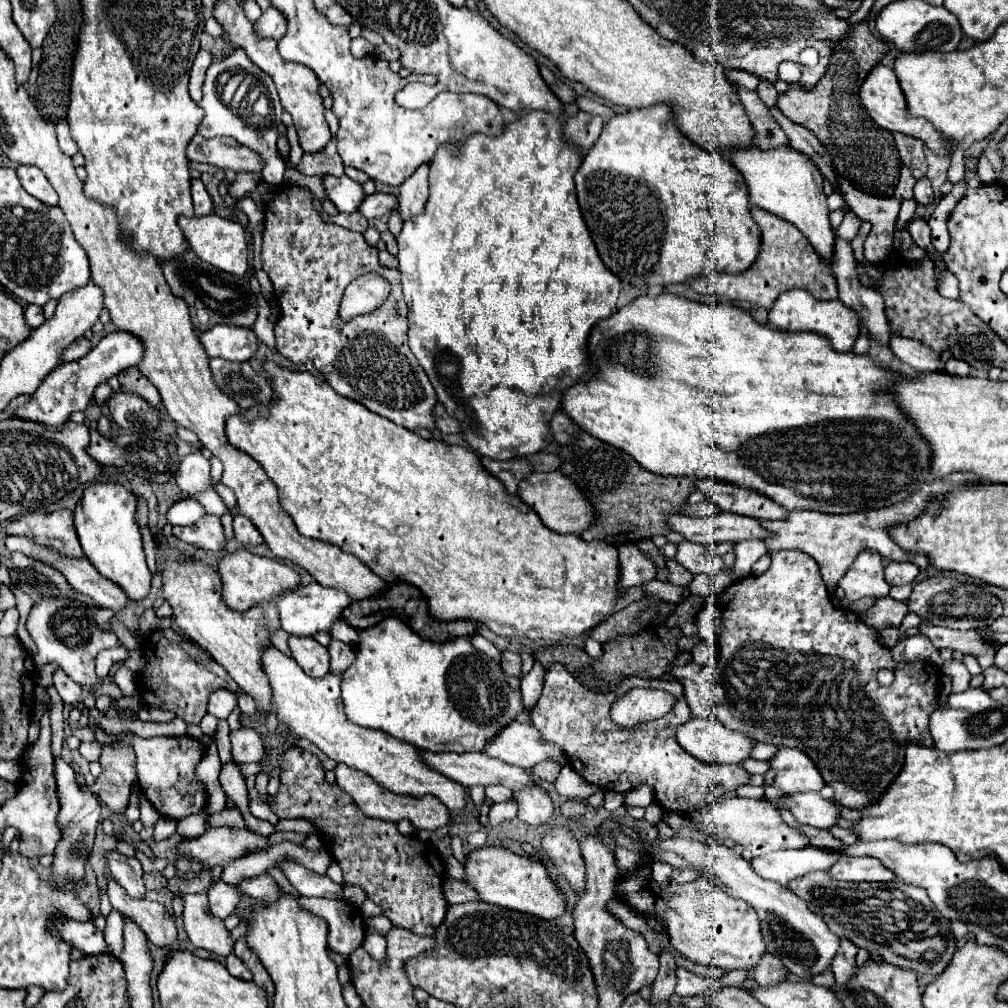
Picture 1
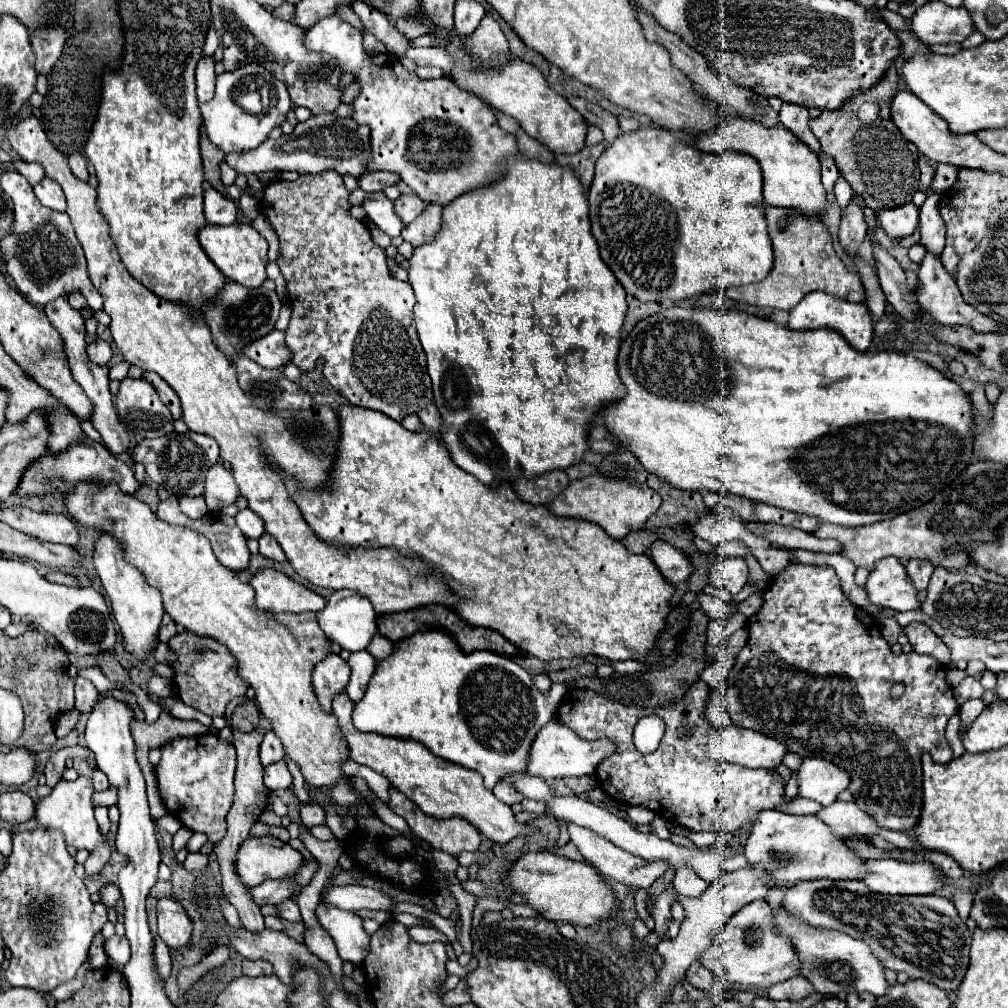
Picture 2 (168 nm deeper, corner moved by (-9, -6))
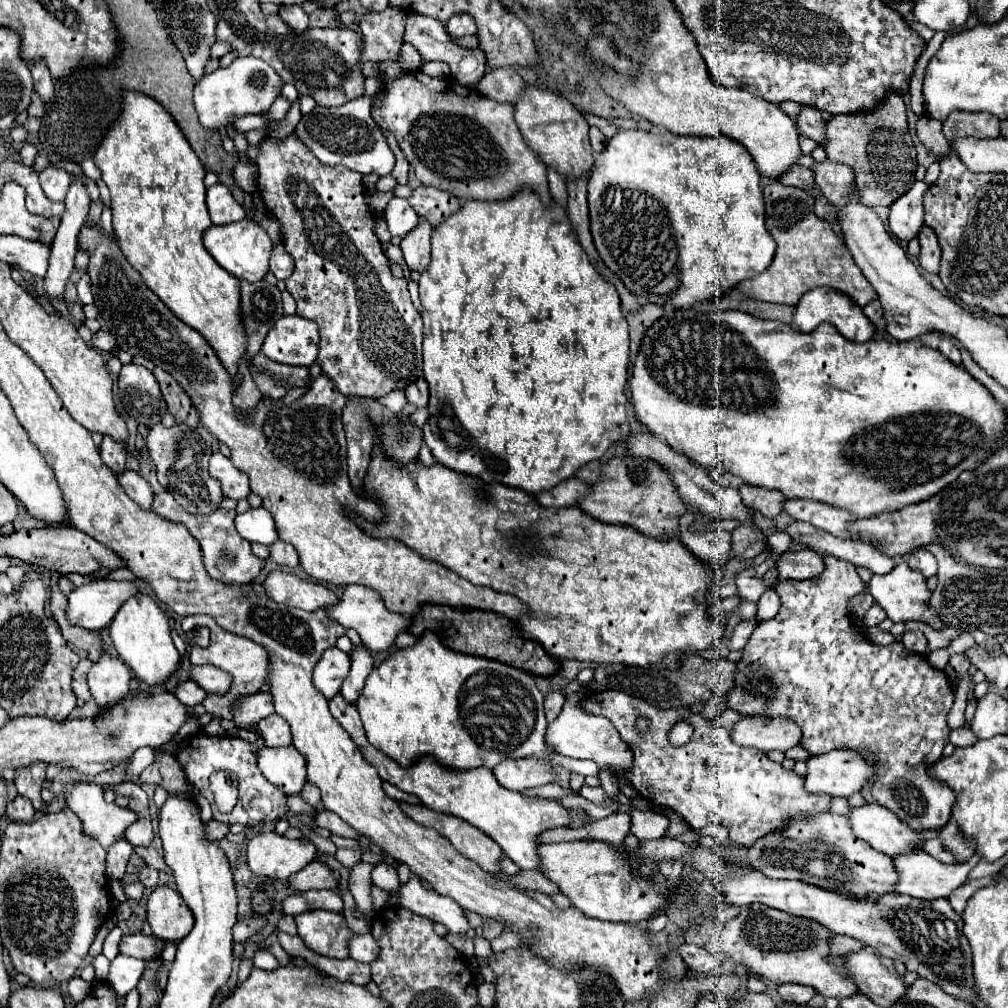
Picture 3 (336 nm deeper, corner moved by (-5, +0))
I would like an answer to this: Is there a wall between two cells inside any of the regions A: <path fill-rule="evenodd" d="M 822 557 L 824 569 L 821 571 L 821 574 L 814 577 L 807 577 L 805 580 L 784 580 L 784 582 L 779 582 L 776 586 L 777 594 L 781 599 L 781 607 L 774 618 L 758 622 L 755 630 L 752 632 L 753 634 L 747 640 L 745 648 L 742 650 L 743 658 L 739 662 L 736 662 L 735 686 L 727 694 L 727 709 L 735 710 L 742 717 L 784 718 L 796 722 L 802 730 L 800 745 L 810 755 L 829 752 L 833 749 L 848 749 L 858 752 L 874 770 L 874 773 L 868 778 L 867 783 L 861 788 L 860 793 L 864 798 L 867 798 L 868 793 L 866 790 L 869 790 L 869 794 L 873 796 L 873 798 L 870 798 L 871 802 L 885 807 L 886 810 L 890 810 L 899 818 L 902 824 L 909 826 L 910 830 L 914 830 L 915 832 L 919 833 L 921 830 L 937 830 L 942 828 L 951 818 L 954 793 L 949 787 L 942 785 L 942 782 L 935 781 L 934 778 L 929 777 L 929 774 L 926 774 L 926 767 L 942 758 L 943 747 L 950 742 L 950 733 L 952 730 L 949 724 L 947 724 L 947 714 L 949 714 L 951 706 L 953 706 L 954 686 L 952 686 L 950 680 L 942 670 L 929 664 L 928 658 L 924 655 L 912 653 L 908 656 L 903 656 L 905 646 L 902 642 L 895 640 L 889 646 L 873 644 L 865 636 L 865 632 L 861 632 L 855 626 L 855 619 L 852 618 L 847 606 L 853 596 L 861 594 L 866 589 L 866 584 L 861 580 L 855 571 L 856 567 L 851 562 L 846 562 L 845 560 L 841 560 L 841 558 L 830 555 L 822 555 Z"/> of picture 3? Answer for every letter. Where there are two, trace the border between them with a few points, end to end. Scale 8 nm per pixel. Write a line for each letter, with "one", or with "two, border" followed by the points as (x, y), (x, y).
A: one

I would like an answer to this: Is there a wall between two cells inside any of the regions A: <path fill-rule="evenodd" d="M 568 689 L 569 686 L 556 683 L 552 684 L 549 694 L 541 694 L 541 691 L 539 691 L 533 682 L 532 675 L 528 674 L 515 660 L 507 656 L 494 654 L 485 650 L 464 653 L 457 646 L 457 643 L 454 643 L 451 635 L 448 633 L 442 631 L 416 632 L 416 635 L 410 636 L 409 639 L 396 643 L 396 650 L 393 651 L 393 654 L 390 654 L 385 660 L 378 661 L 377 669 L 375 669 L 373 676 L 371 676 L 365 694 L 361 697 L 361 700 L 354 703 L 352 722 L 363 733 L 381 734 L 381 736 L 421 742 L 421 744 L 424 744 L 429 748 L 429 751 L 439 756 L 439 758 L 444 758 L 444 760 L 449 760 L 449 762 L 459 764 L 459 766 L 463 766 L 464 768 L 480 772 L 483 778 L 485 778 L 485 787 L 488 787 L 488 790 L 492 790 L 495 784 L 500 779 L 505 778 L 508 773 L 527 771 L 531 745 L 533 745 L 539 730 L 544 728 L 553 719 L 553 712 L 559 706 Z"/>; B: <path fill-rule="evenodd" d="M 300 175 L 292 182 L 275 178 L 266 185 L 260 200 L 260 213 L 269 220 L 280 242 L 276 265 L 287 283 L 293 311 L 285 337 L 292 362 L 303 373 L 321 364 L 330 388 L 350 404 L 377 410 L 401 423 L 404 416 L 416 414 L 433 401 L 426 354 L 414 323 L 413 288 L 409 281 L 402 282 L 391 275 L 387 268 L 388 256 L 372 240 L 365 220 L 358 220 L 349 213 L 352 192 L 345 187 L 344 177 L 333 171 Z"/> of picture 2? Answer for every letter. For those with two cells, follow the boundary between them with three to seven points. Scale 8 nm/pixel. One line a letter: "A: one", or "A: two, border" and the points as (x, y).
A: one
B: one

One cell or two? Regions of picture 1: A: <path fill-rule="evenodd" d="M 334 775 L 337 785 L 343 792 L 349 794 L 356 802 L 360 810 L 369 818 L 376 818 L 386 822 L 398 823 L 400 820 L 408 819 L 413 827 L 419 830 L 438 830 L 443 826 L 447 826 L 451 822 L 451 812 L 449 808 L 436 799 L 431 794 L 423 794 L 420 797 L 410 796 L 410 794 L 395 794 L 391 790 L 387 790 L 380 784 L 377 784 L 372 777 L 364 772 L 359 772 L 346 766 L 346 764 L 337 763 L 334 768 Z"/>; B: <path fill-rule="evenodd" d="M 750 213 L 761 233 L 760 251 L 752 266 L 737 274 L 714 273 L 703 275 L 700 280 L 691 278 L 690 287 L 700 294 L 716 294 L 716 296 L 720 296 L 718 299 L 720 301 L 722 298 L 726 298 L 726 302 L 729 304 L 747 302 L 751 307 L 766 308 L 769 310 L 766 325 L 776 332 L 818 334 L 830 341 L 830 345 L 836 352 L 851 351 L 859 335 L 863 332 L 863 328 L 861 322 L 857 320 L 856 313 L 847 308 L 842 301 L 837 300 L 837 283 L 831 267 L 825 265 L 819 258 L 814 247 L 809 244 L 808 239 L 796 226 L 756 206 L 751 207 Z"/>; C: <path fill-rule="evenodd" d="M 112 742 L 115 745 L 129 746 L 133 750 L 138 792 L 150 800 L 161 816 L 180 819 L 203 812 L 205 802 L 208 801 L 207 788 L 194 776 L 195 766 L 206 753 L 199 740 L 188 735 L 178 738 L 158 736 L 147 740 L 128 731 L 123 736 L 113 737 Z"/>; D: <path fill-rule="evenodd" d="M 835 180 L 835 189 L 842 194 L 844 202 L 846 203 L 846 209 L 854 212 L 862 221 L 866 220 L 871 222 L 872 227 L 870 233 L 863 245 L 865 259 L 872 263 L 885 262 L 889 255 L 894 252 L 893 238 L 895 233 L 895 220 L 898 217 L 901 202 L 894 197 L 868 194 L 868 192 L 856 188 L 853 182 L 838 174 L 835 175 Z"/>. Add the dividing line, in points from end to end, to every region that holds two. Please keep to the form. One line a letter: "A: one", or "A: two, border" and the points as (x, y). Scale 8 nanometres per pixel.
A: one
B: two, border (836, 299), (818, 299), (805, 289), (791, 289), (783, 291), (774, 300), (769, 311)
C: one
D: one

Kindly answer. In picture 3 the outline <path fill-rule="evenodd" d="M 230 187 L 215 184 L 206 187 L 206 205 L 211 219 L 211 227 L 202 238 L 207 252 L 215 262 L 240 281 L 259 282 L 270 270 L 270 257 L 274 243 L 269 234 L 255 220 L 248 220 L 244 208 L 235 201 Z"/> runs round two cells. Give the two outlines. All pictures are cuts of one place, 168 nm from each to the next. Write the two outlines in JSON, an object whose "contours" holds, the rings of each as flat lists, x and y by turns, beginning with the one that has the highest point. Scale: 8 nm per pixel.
{"contours":[[[218,183,206,187,206,205,212,225,232,224,246,218,244,208,233,197,227,185]],[[240,220,239,222,223,225,211,225,205,230,202,238,207,252,215,262,229,274,240,281,259,282,270,270,270,257,274,243,269,234,255,220]]]}

